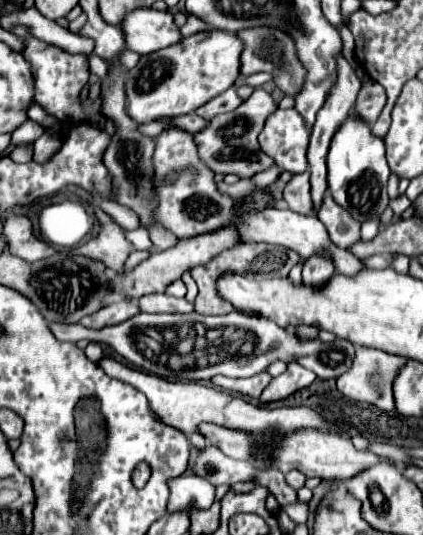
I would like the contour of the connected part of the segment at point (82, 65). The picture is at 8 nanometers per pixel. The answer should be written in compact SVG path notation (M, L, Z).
M25 38L23 58L31 64L31 76L35 78L35 102L41 104L49 114L67 122L81 122L85 114L79 106L79 94L89 80L89 64L87 54L69 54L57 46L45 44L37 38Z

